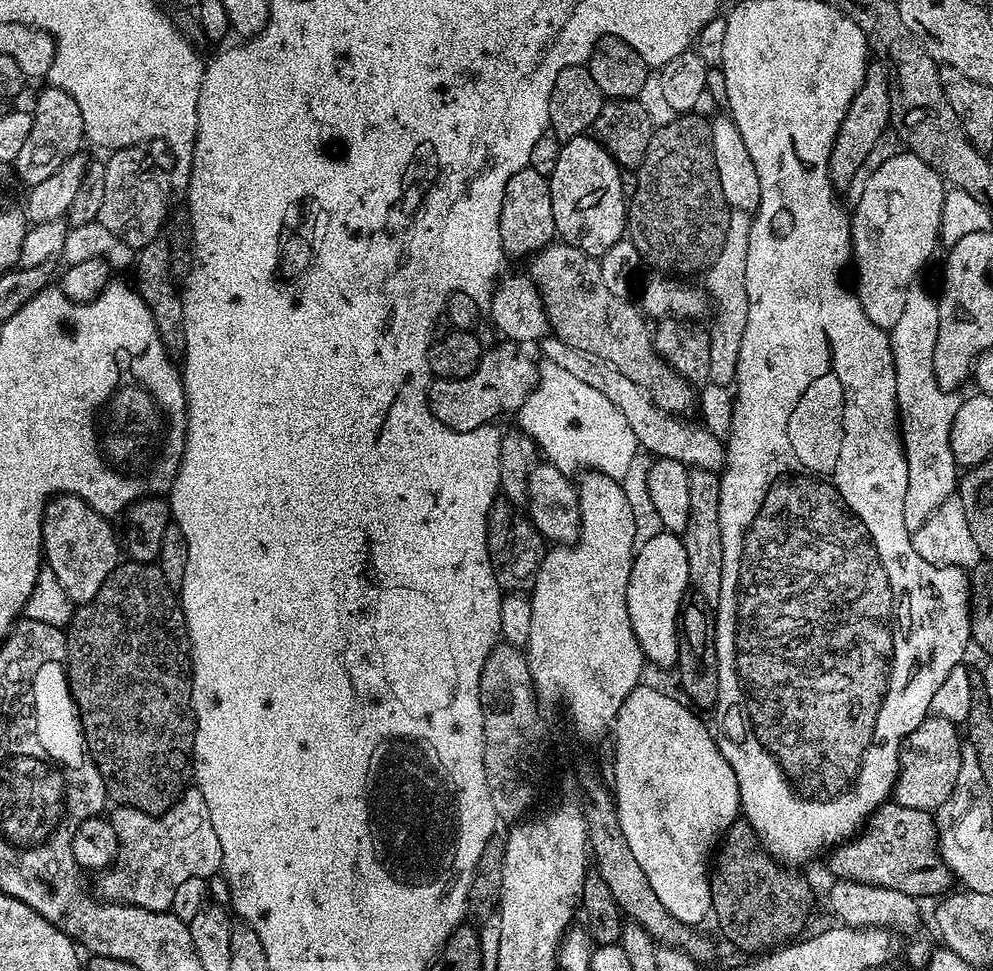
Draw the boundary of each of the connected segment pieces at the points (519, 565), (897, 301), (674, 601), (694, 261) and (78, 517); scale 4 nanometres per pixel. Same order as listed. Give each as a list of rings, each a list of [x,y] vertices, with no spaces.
[[[500,498],[493,504],[490,514],[488,515],[488,553],[492,563],[492,573],[496,579],[496,587],[508,594],[522,594],[529,591],[532,582],[536,578],[536,572],[542,566],[544,554],[546,551],[546,541],[541,536],[532,521],[527,515],[518,513],[517,505],[508,503],[507,500]]]
[[[901,150],[894,158],[886,158],[886,162],[882,162],[882,166],[874,170],[874,175],[862,194],[862,202],[858,202],[858,206],[851,213],[852,255],[854,272],[855,268],[857,272],[855,287],[866,310],[866,318],[870,318],[874,326],[891,330],[894,322],[898,322],[902,309],[906,307],[910,286],[917,283],[921,275],[919,272],[927,266],[928,259],[935,254],[936,248],[938,249],[945,191],[946,181],[940,173],[922,162],[922,158],[918,158],[913,152]]]
[[[663,530],[657,534],[657,536],[650,540],[647,544],[641,548],[636,549],[636,555],[632,557],[632,569],[630,570],[630,582],[626,586],[626,610],[630,614],[630,626],[634,630],[634,638],[638,638],[638,646],[642,646],[644,651],[644,659],[649,665],[657,664],[660,668],[670,668],[670,670],[676,668],[676,659],[680,653],[680,604],[683,602],[685,596],[690,591],[690,585],[688,583],[688,567],[686,566],[686,548],[684,546],[683,539],[677,533]]]
[[[684,114],[669,124],[655,129],[636,176],[636,189],[631,189],[628,205],[627,239],[640,252],[643,263],[653,264],[660,274],[688,278],[691,272],[703,273],[718,258],[730,223],[730,209],[718,182],[716,159],[712,153],[712,129],[707,119],[697,114]]]
[[[61,494],[48,501],[44,507],[44,525],[42,534],[44,543],[42,545],[42,556],[46,561],[47,571],[54,574],[54,578],[62,586],[73,605],[88,604],[96,597],[98,590],[102,590],[102,582],[110,578],[110,574],[116,565],[122,560],[122,540],[116,537],[116,532],[111,528],[109,517],[100,516],[82,498]]]

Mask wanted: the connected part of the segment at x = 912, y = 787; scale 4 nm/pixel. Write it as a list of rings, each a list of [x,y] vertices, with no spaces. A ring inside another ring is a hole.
[[[928,715],[905,738],[901,747],[900,770],[896,774],[894,789],[895,802],[929,813],[941,808],[956,788],[962,752],[962,732],[958,725],[941,716]]]

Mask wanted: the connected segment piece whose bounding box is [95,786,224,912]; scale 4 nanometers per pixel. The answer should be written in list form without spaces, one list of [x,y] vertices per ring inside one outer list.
[[[189,787],[175,803],[176,832],[124,832],[124,828],[164,828],[164,820],[137,808],[113,807],[110,819],[120,850],[111,868],[97,875],[100,877],[95,888],[105,901],[166,912],[171,909],[178,889],[197,878],[209,878],[221,871],[222,842],[218,842],[218,834],[214,834],[214,822],[210,822],[210,810],[206,810],[200,789]]]

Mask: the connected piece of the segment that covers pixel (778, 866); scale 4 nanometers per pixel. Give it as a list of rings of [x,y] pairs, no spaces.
[[[738,818],[725,830],[715,849],[710,864],[710,894],[711,915],[714,920],[716,916],[721,934],[734,947],[752,952],[748,954],[767,949],[772,946],[767,944],[775,940],[795,941],[803,933],[800,931],[808,920],[808,907],[812,904],[812,888],[807,878],[775,860],[743,818]]]

